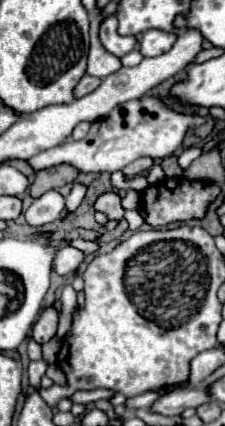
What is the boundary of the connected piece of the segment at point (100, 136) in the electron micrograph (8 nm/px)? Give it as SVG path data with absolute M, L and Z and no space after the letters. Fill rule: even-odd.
M143 96L141 100L131 100L131 102L119 104L113 112L109 112L109 116L93 122L89 134L83 140L77 140L77 142L71 140L57 148L45 150L45 152L33 156L33 160L29 160L29 164L35 170L51 168L57 164L73 164L81 172L115 172L143 156L151 156L153 160L163 160L165 156L175 154L179 150L189 126L199 126L203 122L205 122L205 118L201 118L201 116L187 116L187 114L173 112L173 110L165 108L161 100Z

